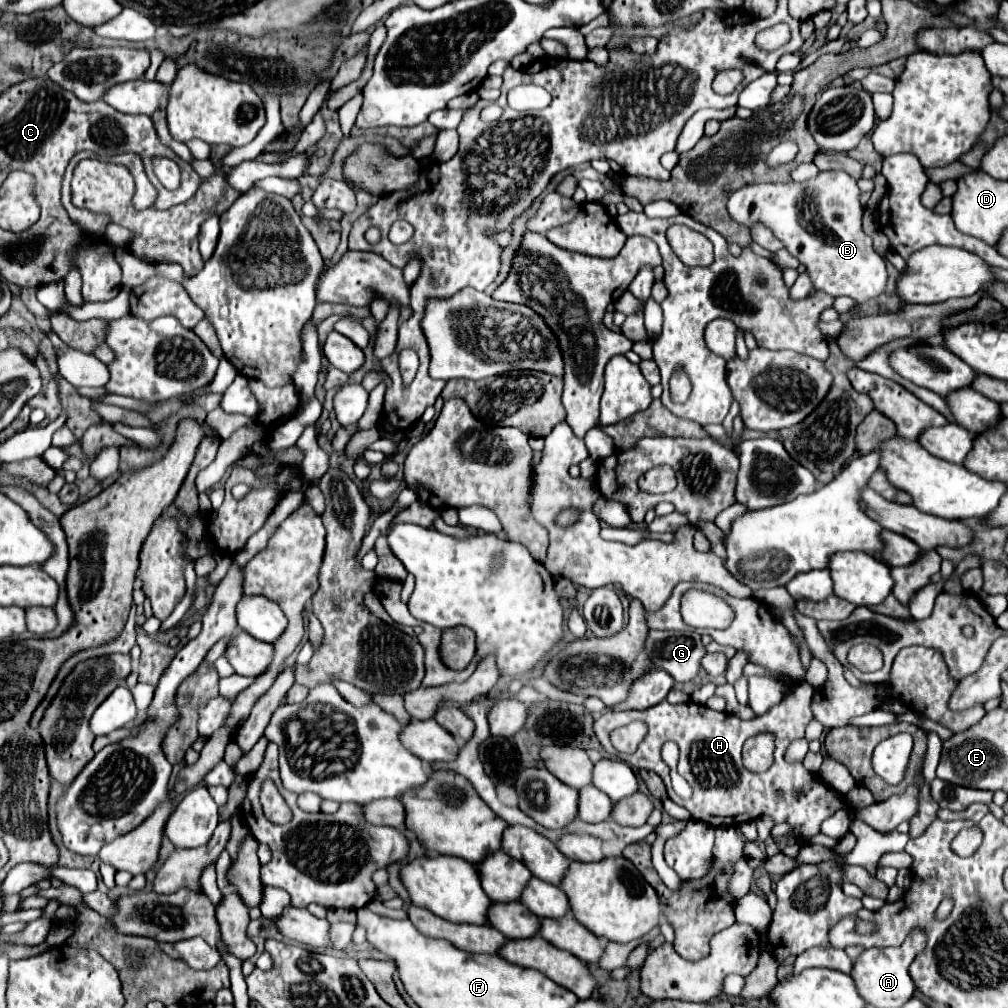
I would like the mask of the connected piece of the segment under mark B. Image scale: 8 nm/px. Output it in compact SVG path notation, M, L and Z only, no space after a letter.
M820 171L818 177L806 183L746 185L730 195L728 213L746 227L754 221L768 225L784 247L806 265L816 289L834 297L846 295L858 303L876 299L886 289L886 263L862 231L860 189L846 171Z

